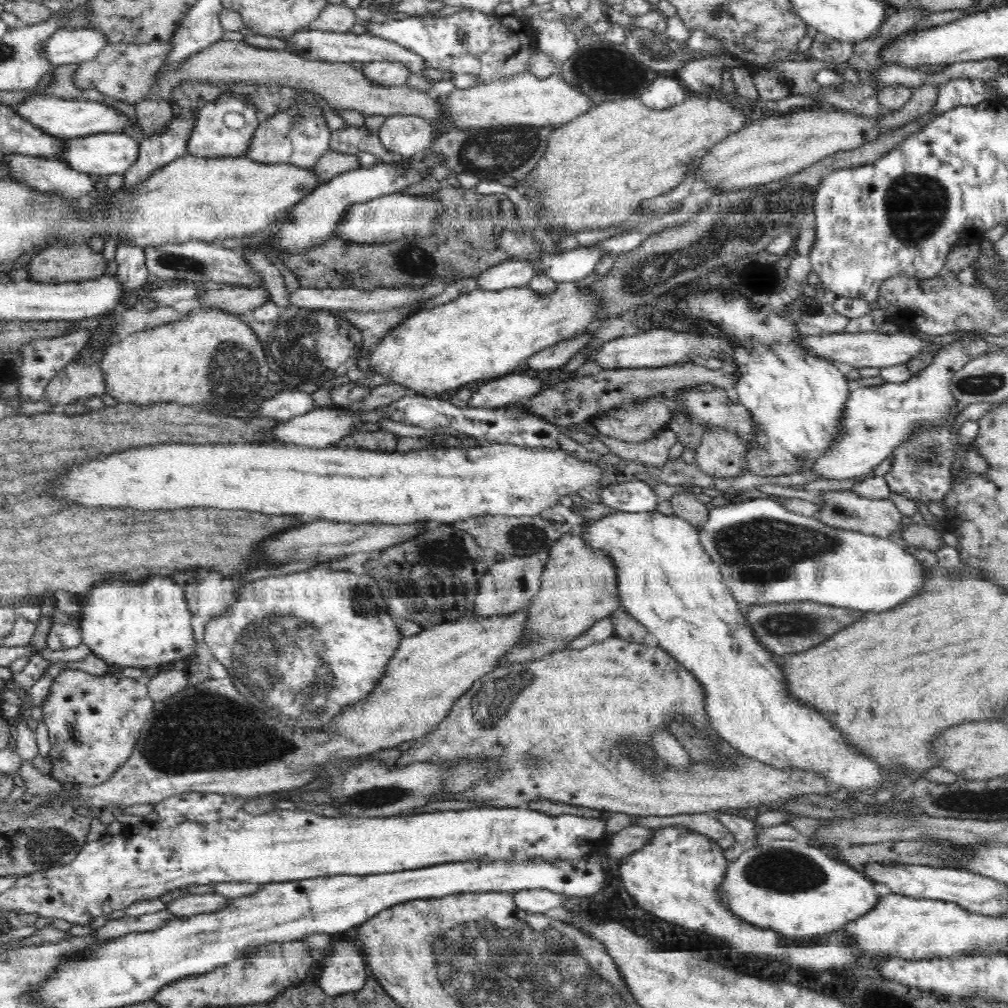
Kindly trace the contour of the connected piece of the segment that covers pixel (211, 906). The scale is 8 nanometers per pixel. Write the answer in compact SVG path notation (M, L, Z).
M195 891L186 896L180 894L170 898L166 902L166 909L182 917L204 914L204 912L216 912L220 908L226 908L228 904L230 904L230 899L216 892Z

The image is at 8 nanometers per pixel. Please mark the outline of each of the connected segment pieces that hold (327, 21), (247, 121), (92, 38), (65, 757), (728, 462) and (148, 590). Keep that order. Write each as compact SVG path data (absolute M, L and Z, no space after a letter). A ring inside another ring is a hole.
M328 4L324 10L318 15L316 21L312 21L310 29L317 31L330 31L337 33L351 32L358 29L358 20L353 9L341 4Z
M222 96L220 100L197 111L195 116L194 128L191 130L190 139L187 140L187 152L202 158L238 158L238 155L244 155L260 123L255 106L247 104L242 96Z
M58 28L44 41L42 56L52 67L80 64L93 59L108 43L102 33L92 28Z
M66 669L51 685L49 695L43 701L43 722L48 727L49 761L52 763L51 776L63 782L81 782L86 786L106 782L114 771L132 754L141 735L146 717L155 702L149 690L140 680L118 675L92 675L79 669Z
M708 432L702 434L694 463L708 477L735 478L749 470L746 450L747 446L735 440L730 432Z
M152 577L148 580L142 581L140 584L127 584L124 580L102 580L100 584L96 584L89 593L86 595L86 602L80 605L82 611L78 615L82 642L89 646L91 653L94 656L104 660L108 665L115 666L126 666L126 668L146 668L146 666L168 666L168 664L174 664L174 662L179 662L188 660L196 648L196 640L194 636L194 631L192 630L192 622L190 622L190 610L189 603L186 602L184 597L184 586L182 583L176 584L170 577Z

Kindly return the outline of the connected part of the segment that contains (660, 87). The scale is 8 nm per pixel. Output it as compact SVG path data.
M668 74L664 78L654 80L652 88L646 88L646 92L642 94L641 101L647 109L665 112L681 105L686 100L688 92L689 90L675 75Z

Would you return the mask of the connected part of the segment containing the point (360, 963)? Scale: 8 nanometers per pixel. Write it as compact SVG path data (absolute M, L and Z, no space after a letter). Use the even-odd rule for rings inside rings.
M335 942L330 958L325 958L318 985L327 995L339 995L361 989L371 974L364 954L354 942Z

